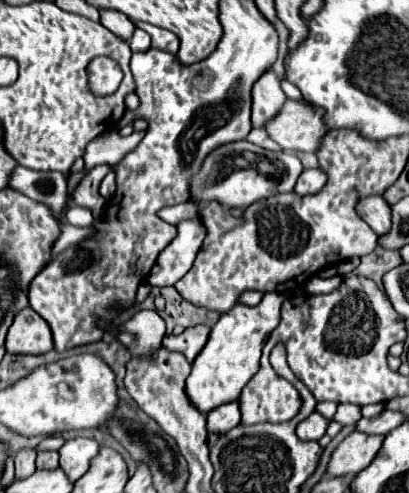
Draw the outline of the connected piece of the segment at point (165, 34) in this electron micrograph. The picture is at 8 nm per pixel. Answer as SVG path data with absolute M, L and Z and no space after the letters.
M135 23L137 27L141 27L143 31L147 31L151 35L151 45L155 49L161 49L161 51L169 51L169 53L177 53L179 51L179 39L177 35L173 35L171 31L167 29L161 29L157 25L149 25L149 23Z

